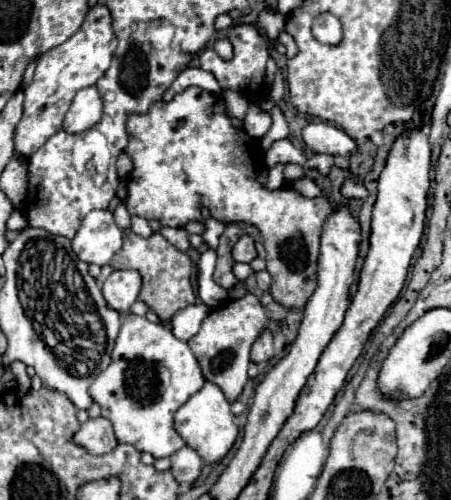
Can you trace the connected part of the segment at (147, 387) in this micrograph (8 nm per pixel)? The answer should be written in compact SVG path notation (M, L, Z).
M128 313L120 327L112 363L90 387L90 397L102 407L118 443L134 445L154 457L170 457L186 443L174 429L174 413L204 385L202 369L188 343L176 339L164 325Z

